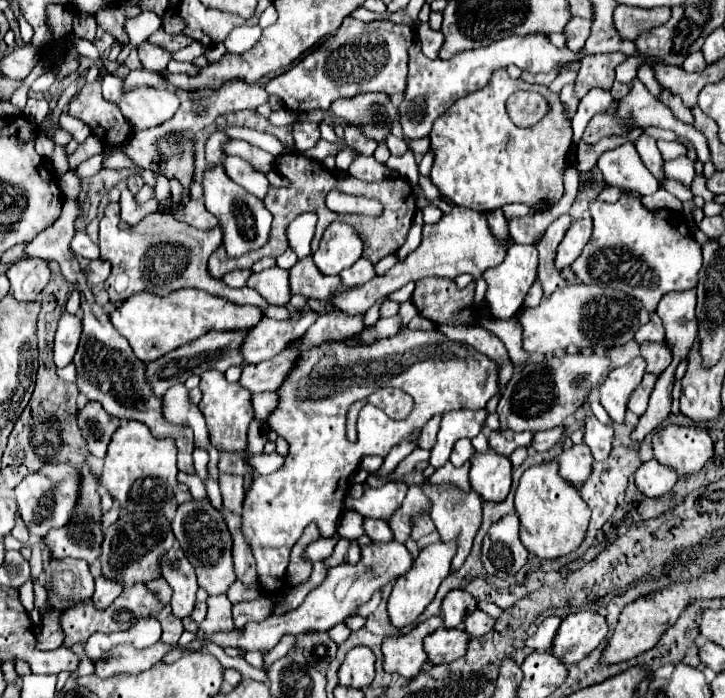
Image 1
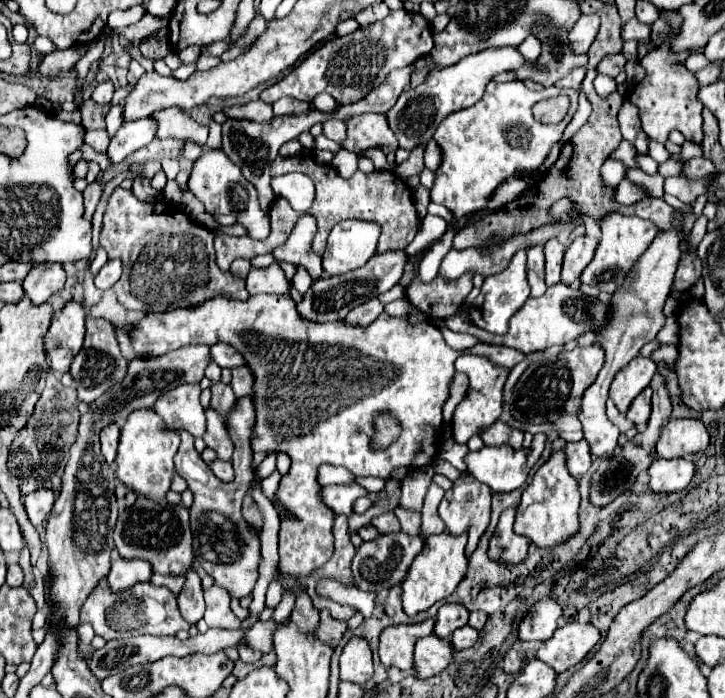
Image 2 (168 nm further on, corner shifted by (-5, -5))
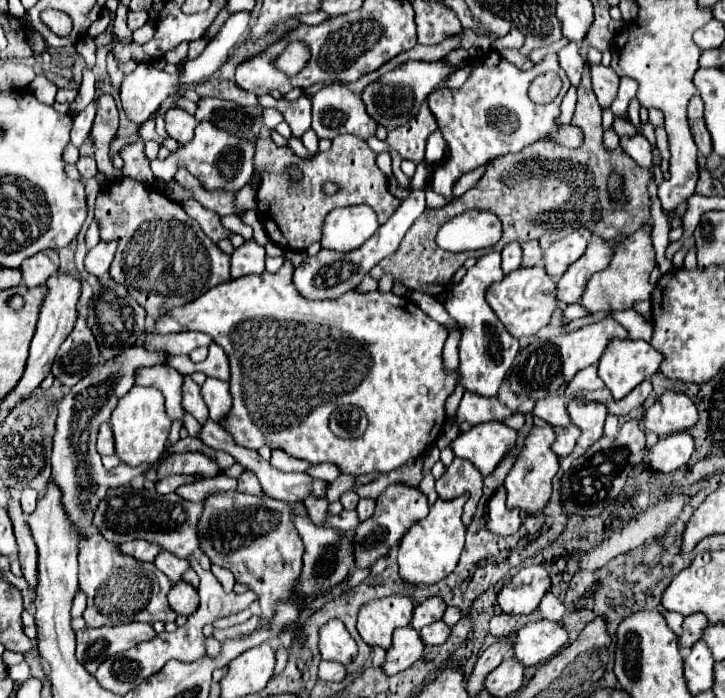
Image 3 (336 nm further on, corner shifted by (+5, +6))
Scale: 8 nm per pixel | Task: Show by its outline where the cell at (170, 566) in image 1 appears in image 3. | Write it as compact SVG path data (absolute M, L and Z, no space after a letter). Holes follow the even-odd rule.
M177 582L177 584L173 584L173 588L169 592L169 604L177 614L191 616L199 606L197 590L187 582Z

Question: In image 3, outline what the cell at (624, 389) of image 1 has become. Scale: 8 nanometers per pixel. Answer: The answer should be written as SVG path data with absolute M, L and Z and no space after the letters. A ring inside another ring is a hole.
M611 340L599 360L599 378L615 400L627 396L645 378L657 374L663 356L645 340Z

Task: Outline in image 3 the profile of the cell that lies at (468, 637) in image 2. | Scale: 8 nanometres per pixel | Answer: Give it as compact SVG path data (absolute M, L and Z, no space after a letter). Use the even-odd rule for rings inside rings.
M439 620L439 622L433 622L433 624L425 626L425 628L421 628L419 636L421 636L425 646L439 646L439 644L443 644L447 640L449 632L451 632L451 628L445 622Z

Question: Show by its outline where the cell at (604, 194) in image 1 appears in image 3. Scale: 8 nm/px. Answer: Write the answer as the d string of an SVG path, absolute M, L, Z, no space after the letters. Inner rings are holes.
M635 134L635 136L621 136L621 148L641 166L641 168L651 168L653 162L653 146L647 142L645 136Z

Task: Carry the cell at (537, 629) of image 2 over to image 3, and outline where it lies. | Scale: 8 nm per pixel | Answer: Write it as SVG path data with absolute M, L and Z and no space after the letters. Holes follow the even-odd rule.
M527 566L503 584L497 602L507 614L531 614L549 588L551 580L547 570L543 566Z

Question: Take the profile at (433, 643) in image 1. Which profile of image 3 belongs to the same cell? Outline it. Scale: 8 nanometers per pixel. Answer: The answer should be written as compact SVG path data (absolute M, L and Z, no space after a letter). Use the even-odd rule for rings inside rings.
M411 626L397 628L397 632L393 632L393 644L387 650L381 670L387 676L393 676L397 672L411 668L421 656L423 656L423 642L419 638L419 632L413 630Z

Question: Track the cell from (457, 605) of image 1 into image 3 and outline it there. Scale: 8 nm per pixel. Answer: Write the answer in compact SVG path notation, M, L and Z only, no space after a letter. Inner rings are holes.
M427 598L425 602L421 602L421 604L415 606L413 620L409 622L409 626L415 628L415 630L421 630L423 626L441 620L445 608L447 608L447 606L445 606L445 602L443 602L441 598Z

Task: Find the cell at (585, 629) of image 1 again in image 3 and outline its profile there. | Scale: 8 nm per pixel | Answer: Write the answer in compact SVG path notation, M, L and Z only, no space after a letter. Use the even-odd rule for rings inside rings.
M537 620L517 630L515 658L523 666L535 666L549 660L567 642L567 632L559 622Z

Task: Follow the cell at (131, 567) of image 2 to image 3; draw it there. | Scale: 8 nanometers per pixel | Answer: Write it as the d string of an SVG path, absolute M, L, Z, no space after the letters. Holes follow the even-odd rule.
M133 540L133 542L125 542L121 544L121 552L131 554L133 558L141 560L141 562L153 562L155 556L161 552L157 548L157 544L149 544L147 540Z

